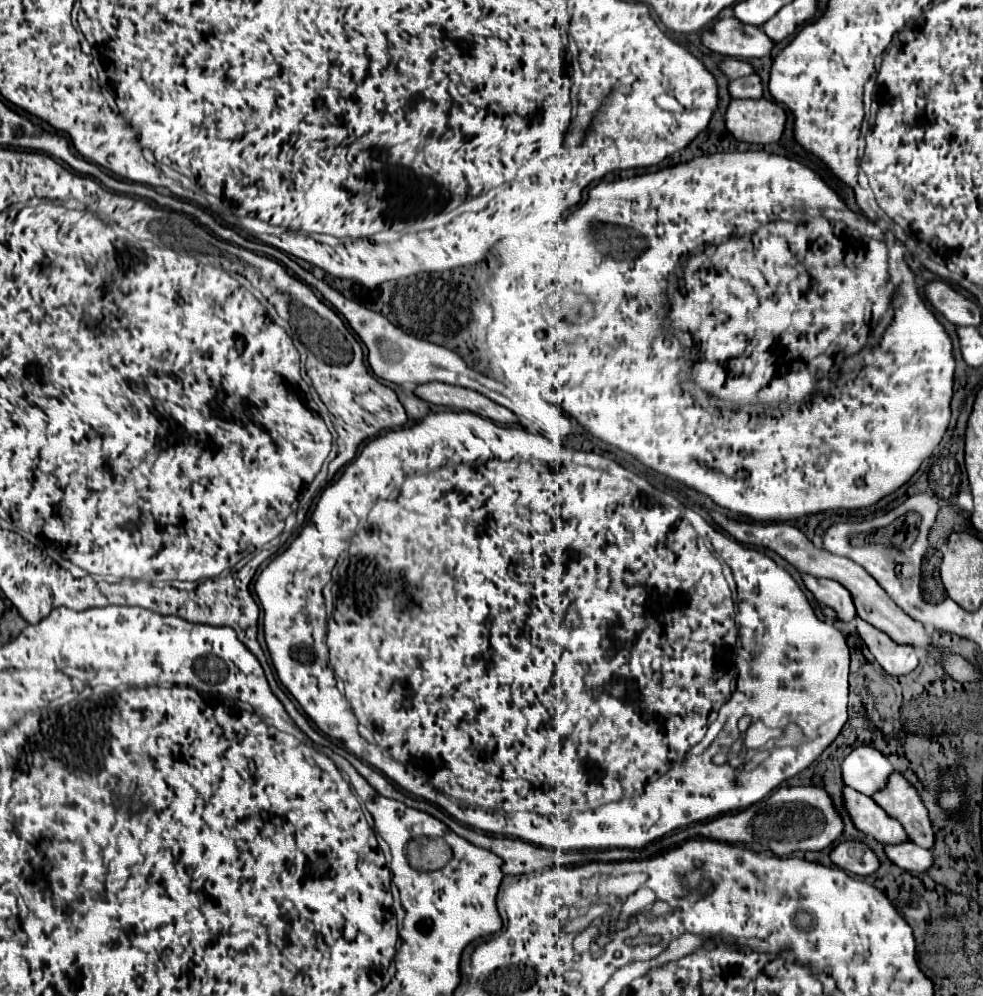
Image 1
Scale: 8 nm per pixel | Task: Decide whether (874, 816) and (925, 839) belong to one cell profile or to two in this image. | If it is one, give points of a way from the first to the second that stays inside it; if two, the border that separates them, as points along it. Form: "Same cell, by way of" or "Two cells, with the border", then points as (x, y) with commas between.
Two cells, with the border (872, 796), (872, 799), (892, 819), (896, 819), (902, 825), (903, 830), (906, 832), (907, 840)

